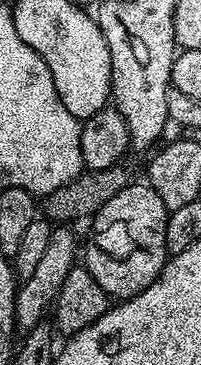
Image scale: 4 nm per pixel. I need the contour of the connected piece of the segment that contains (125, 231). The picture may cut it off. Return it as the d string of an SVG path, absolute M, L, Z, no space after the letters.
M128 183L95 213L91 241L85 244L85 267L107 291L108 297L126 298L145 290L167 265L169 253L165 246L168 210L157 198L150 183Z

